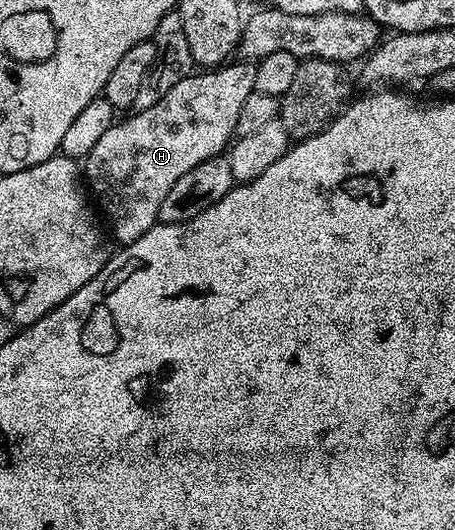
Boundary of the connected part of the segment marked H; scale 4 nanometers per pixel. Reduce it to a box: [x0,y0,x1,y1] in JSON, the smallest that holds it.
[84,63,256,245]

